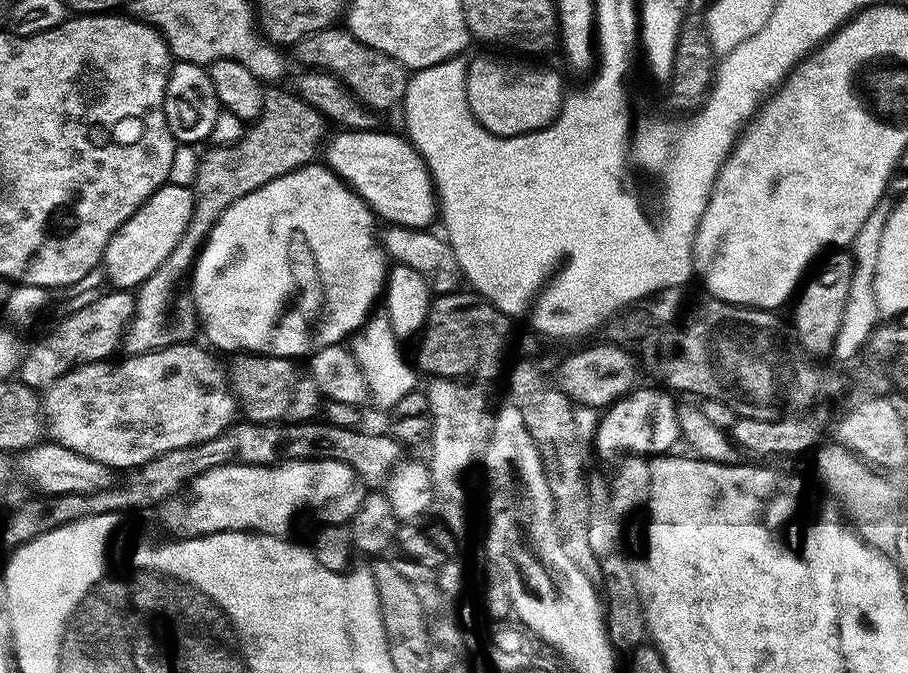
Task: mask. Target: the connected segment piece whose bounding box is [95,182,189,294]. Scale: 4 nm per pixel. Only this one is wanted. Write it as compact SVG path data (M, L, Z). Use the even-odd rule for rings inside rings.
M165 182L159 184L149 196L126 217L115 231L108 236L100 251L100 260L96 263L95 275L100 276L99 287L108 294L135 292L143 289L152 281L152 276L164 265L164 260L170 254L172 247L179 240L188 221L189 201L188 189L184 184Z

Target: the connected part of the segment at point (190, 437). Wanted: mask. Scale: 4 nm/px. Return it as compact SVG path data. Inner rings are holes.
M200 342L171 344L165 348L138 350L136 354L111 356L86 366L86 370L66 380L53 383L46 393L51 435L66 447L111 466L145 464L172 450L221 435L229 427L228 396L224 393L226 372L221 361L219 364L215 354L207 352L204 346Z

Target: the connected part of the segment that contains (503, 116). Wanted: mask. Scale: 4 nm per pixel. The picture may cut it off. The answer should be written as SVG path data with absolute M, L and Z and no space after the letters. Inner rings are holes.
M472 52L464 56L466 62L466 97L469 113L475 123L487 133L504 138L533 136L546 130L556 121L561 109L562 92L558 87L555 71L536 60L519 60L504 52Z

